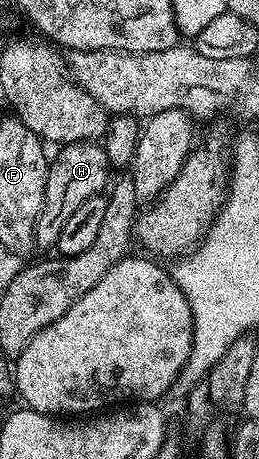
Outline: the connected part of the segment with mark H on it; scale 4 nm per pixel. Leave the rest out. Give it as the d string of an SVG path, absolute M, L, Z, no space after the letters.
M98 143L64 144L56 152L59 153L53 156L47 166L45 198L41 206L41 214L35 223L35 243L40 249L47 248L50 244L51 247L58 245L61 230L64 229L67 219L77 211L77 206L81 206L85 198L100 195L108 187L107 155Z

